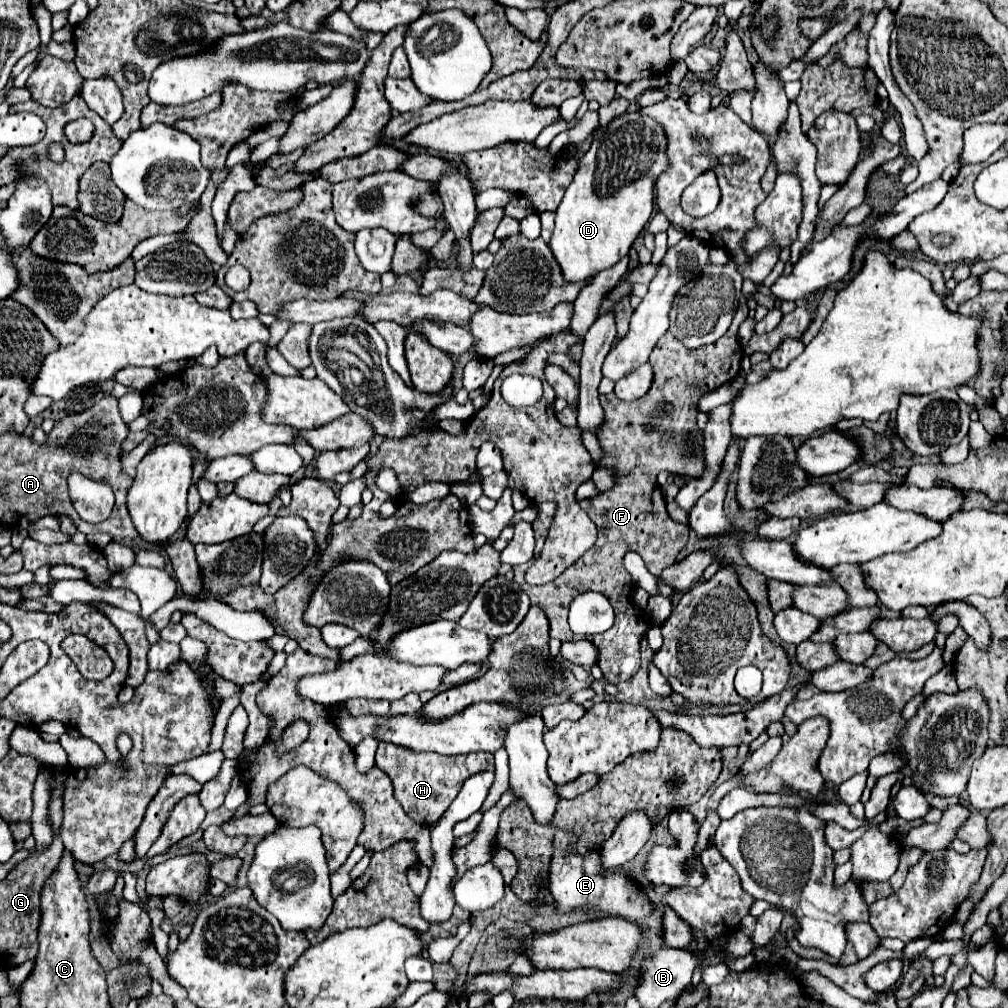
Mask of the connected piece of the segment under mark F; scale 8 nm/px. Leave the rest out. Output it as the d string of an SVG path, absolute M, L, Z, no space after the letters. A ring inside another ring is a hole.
M743 300L735 312L733 324L727 334L715 344L697 350L685 348L679 340L671 336L671 332L665 332L651 352L653 384L643 398L635 402L623 402L615 394L599 396L599 402L605 412L603 426L601 430L597 430L597 438L603 448L603 460L595 462L595 466L611 468L615 474L615 486L603 494L579 502L579 506L583 506L583 510L599 528L599 538L595 546L587 550L587 554L583 554L583 558L579 558L575 566L569 566L559 578L543 586L527 586L527 566L513 567L513 580L523 590L527 590L531 604L543 606L543 612L547 614L551 626L551 638L557 638L561 642L577 638L567 624L569 602L577 594L595 590L609 598L611 606L615 608L615 624L607 632L591 636L591 640L601 652L599 668L603 670L605 680L611 684L625 682L639 670L639 636L645 634L649 624L649 616L641 608L631 604L629 596L633 590L633 580L623 568L623 556L627 550L637 550L645 562L651 562L651 574L659 576L663 568L677 562L679 550L687 544L690 529L670 518L661 490L655 489L657 474L661 470L673 472L673 468L677 468L677 474L695 474L695 478L703 474L703 434L699 432L699 454L695 454L695 458L687 458L687 454L683 454L683 438L687 436L687 430L699 430L699 398L737 378L739 362L743 356L741 344L737 340L737 328L747 318L747 312L749 308Z

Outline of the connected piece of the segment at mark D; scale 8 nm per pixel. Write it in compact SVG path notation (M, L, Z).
M625 112L623 116L611 120L603 136L591 142L591 148L579 160L579 170L575 172L573 182L569 184L555 212L555 227L549 241L549 248L561 266L565 282L583 282L597 272L611 268L629 254L635 238L651 218L653 184L657 176L667 168L665 148L667 140L661 126L653 118L641 116L639 112Z

